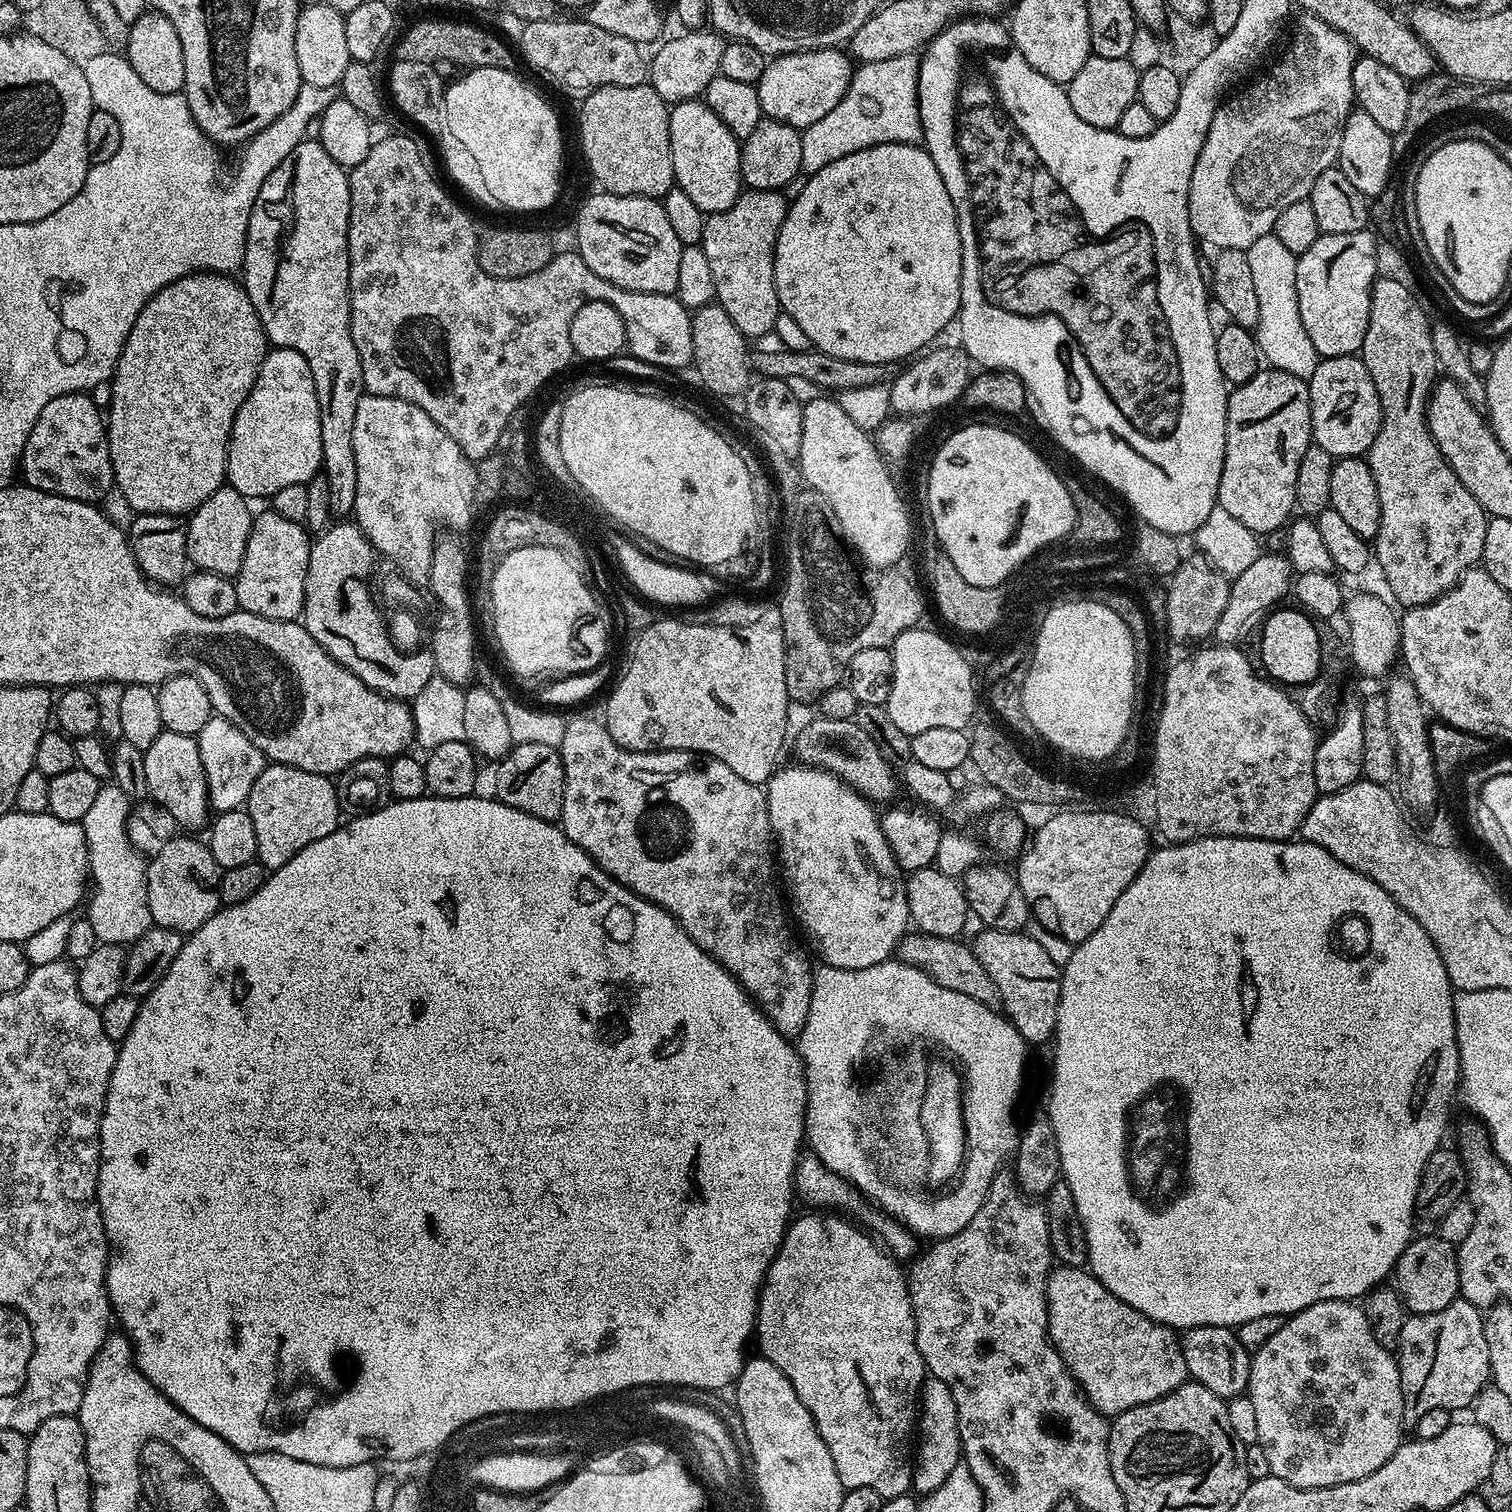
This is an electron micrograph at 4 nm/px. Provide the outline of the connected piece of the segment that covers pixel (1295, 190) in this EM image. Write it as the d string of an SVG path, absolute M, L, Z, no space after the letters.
M1300 14L1300 17L1296 20L1296 25L1292 28L1292 45L1285 50L1284 57L1269 70L1268 76L1254 81L1245 92L1240 92L1237 96L1229 95L1221 103L1210 122L1210 130L1204 136L1202 150L1198 154L1198 162L1194 162L1194 174L1190 178L1188 217L1190 218L1193 237L1197 241L1203 242L1205 240L1206 243L1213 244L1216 250L1225 248L1247 250L1254 242L1258 242L1258 238L1271 233L1274 222L1278 222L1278 214L1282 214L1282 210L1286 210L1286 206L1294 206L1294 202L1308 198L1308 195L1312 193L1314 182L1318 182L1318 174L1322 174L1339 161L1344 123L1349 114L1354 110L1352 71L1357 59L1358 49L1356 45L1342 33L1334 30L1329 24L1322 22L1316 16Z

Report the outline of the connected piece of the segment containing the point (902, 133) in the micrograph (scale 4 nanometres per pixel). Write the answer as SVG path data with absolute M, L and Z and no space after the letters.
M916 52L898 54L894 58L886 58L882 62L860 64L852 73L852 81L838 106L826 114L826 118L818 118L810 127L802 132L802 169L805 173L822 170L822 166L830 166L830 162L838 162L846 154L854 154L858 150L866 150L875 144L920 144L924 138L920 111L918 110L918 74L920 73L920 56Z

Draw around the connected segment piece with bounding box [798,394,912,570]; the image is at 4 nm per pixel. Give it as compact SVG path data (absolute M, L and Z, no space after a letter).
M820 394L804 404L798 469L803 483L830 502L843 539L865 564L888 570L907 554L912 520L896 489L897 481L889 474L873 437L856 425L839 399Z

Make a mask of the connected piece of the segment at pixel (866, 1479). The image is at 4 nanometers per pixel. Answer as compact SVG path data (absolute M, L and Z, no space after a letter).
M809 1211L809 1216L797 1215L789 1223L788 1231L784 1233L784 1241L772 1259L772 1265L764 1275L764 1282L760 1290L760 1302L756 1309L755 1339L760 1339L759 1355L763 1359L774 1362L786 1378L790 1378L790 1386L794 1386L794 1394L810 1410L820 1437L826 1442L826 1450L830 1450L830 1458L834 1458L834 1470L838 1470L838 1478L845 1489L869 1488L878 1490L878 1494L885 1500L892 1500L896 1496L905 1495L912 1488L912 1469L914 1467L914 1425L918 1420L918 1397L920 1387L926 1379L924 1359L916 1345L916 1319L912 1309L912 1295L908 1292L908 1278L905 1269L898 1263L895 1255L889 1254L879 1243L871 1240L869 1233L859 1224L851 1224L843 1220L843 1215L819 1216L819 1211Z

